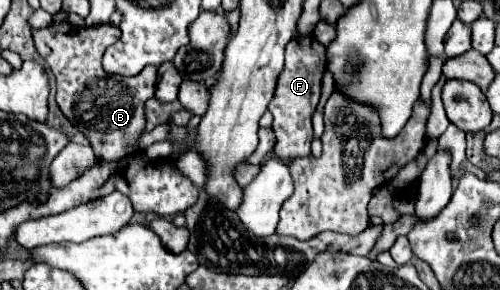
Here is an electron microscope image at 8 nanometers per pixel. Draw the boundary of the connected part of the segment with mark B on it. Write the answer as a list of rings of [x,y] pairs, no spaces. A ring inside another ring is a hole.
[[[51,23],[45,29],[33,31],[33,41],[37,53],[45,59],[45,63],[51,67],[55,81],[57,81],[57,105],[63,111],[63,115],[71,121],[73,127],[77,127],[91,143],[95,155],[99,159],[121,159],[127,155],[131,147],[139,147],[139,139],[145,131],[145,101],[153,97],[155,93],[155,81],[157,81],[157,67],[147,65],[137,77],[123,77],[123,75],[107,75],[103,71],[103,53],[109,45],[113,45],[121,35],[121,29],[105,23],[105,25],[93,25],[93,27],[75,27],[71,23]]]

